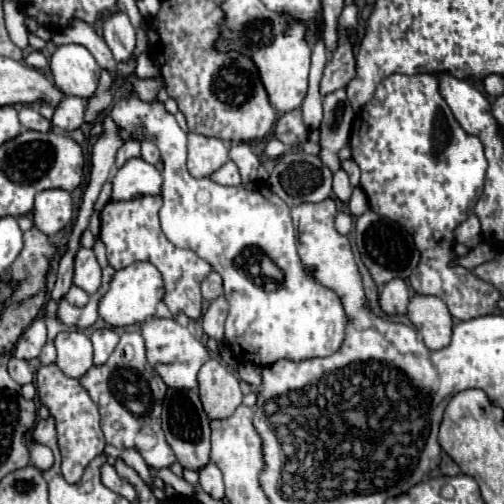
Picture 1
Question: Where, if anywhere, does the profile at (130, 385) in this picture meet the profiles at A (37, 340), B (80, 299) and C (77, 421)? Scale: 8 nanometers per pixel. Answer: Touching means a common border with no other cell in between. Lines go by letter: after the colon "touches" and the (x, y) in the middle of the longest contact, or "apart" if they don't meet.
A: apart
B: apart
C: touches (99, 421)

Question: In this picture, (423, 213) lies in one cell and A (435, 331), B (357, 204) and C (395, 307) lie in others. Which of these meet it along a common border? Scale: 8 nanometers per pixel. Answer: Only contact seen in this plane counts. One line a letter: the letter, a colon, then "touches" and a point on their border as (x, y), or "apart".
A: touches (441, 299)
B: touches (366, 195)
C: touches (409, 285)

